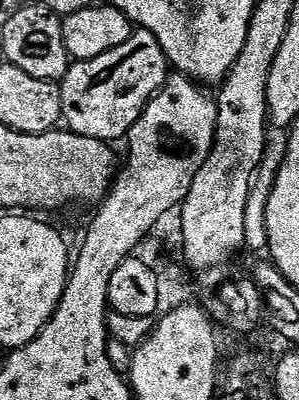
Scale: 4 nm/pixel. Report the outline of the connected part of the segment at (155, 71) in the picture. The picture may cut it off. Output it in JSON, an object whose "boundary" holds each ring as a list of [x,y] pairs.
{"boundary":[[[132,31],[129,42],[121,42],[117,50],[92,60],[72,63],[61,81],[63,120],[72,132],[106,140],[122,141],[137,122],[143,107],[163,87],[169,75],[167,56],[151,32]]]}

